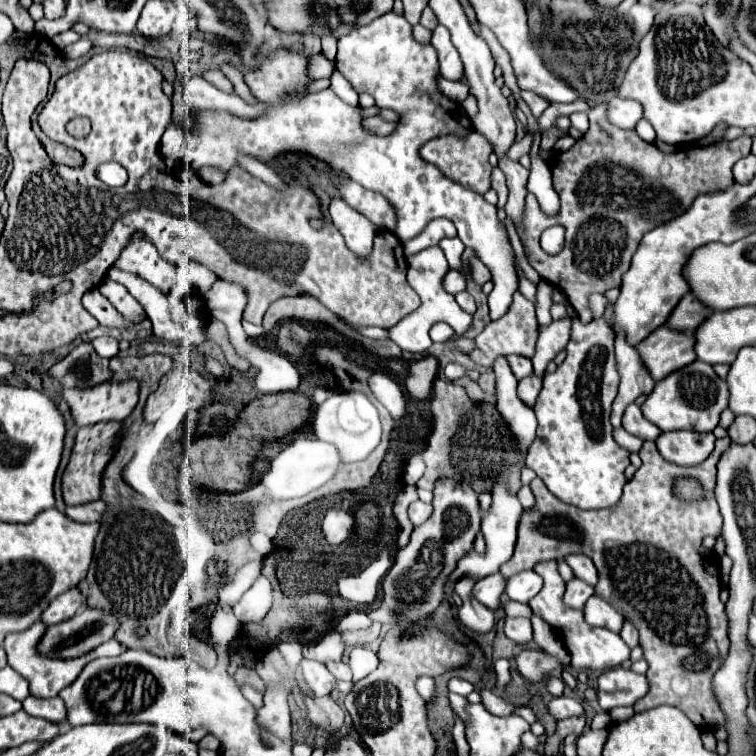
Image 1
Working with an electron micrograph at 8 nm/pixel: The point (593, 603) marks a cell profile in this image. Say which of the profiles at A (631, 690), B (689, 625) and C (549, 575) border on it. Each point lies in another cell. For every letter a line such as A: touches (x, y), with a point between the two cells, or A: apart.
A: apart
B: touches (611, 604)
C: touches (597, 626)

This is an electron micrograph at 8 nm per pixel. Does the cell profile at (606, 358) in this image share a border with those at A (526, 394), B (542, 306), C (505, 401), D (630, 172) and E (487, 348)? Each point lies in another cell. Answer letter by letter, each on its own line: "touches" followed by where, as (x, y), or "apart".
A: touches (539, 391)
B: apart
C: touches (536, 429)
D: touches (583, 322)
E: apart

